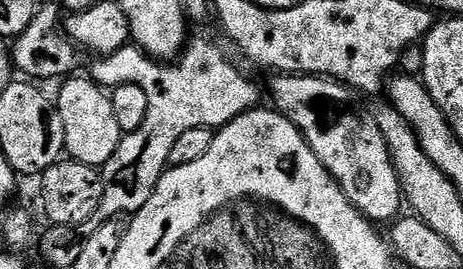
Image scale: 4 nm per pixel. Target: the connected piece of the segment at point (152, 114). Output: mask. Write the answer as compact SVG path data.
M198 38L193 42L194 39L183 49L180 57L171 62L150 57L137 44L124 45L116 52L93 59L95 62L92 77L99 86L113 88L124 84L136 84L144 88L144 96L148 96L148 116L144 116L144 124L140 124L136 132L125 135L114 155L106 161L104 167L106 187L96 215L98 222L107 222L119 216L133 216L140 208L144 208L144 204L148 204L152 192L156 192L156 184L170 166L172 147L176 145L176 140L181 134L201 126L211 128L227 126L236 116L255 109L259 105L257 84L249 82L226 59L225 52L216 43L209 42L206 38Z

